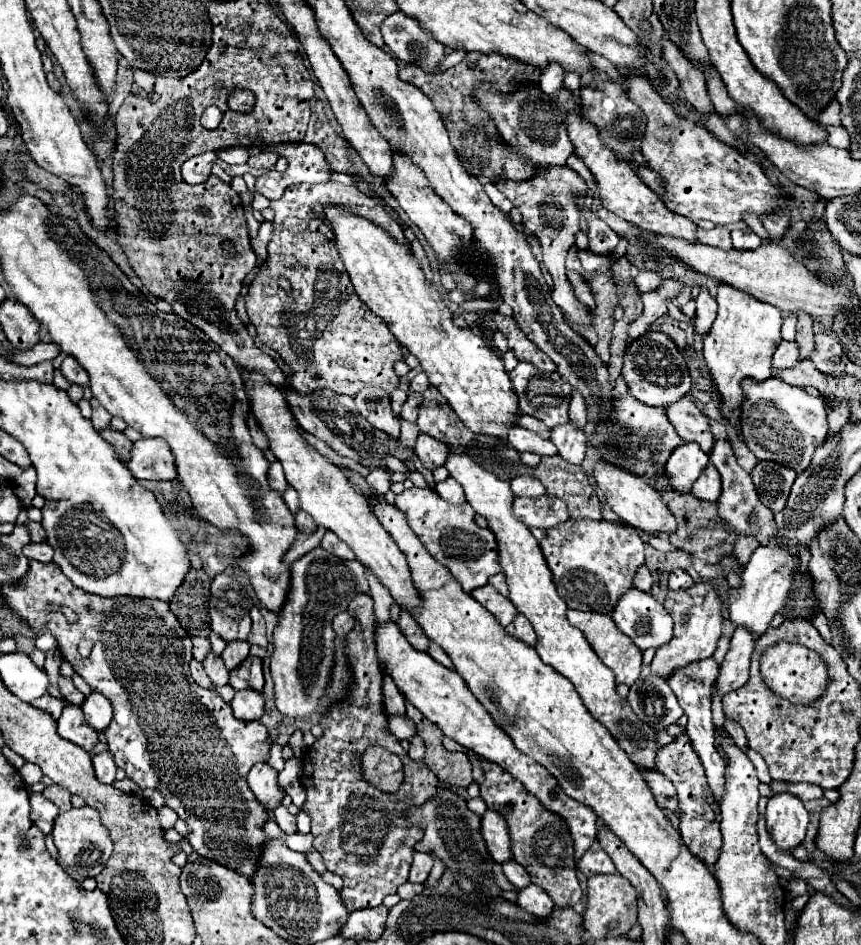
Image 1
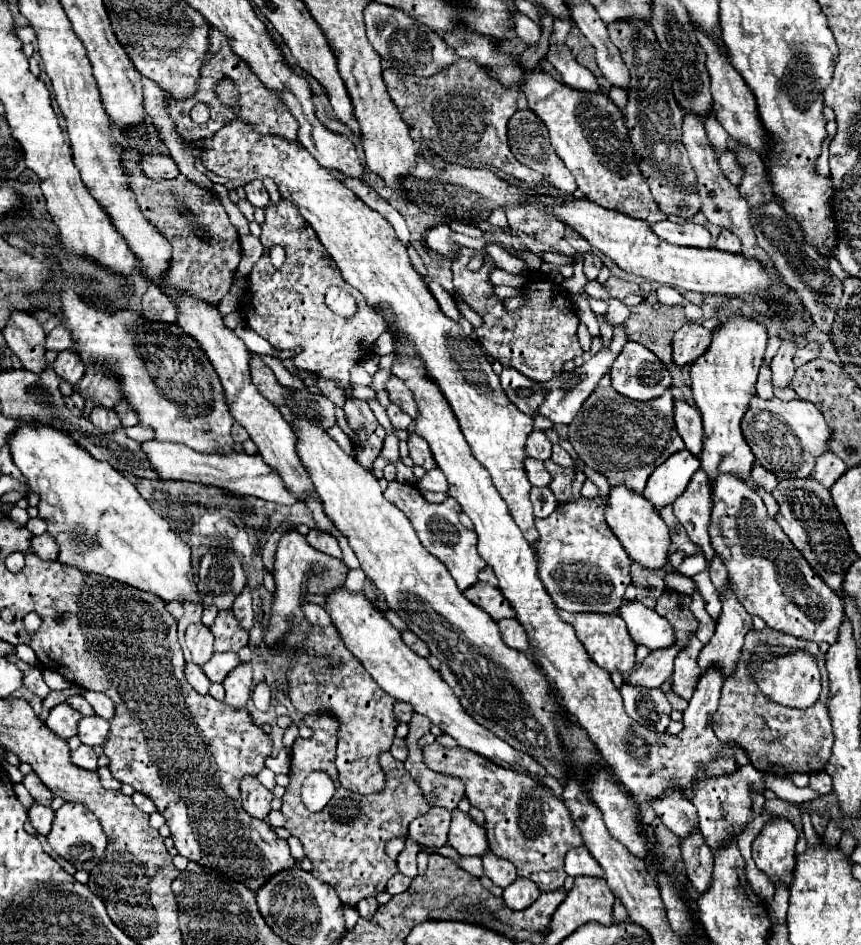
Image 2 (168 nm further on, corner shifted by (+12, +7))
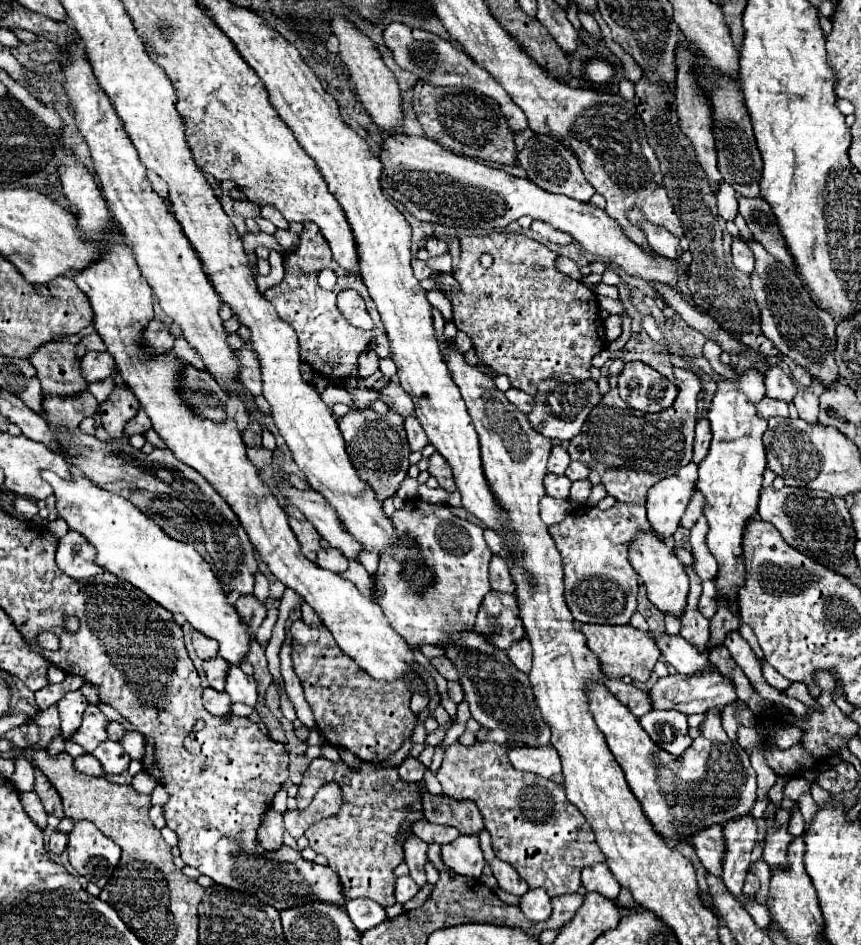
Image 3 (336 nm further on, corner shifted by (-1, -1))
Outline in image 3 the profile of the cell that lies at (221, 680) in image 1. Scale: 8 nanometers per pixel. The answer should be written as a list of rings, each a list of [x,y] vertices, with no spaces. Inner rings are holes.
[[[192,632],[192,646],[194,646],[200,660],[208,660],[218,654],[218,642],[214,642],[198,632]]]

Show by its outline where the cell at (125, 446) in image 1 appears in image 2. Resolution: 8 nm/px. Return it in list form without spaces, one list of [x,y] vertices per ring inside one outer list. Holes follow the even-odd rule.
[[[95,406],[89,420],[93,422],[93,426],[97,426],[103,432],[113,432],[113,430],[121,428],[121,422],[119,422],[117,414],[109,408],[103,408],[103,406]]]

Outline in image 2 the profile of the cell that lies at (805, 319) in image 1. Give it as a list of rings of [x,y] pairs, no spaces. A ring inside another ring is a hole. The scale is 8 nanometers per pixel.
[[[789,334],[777,356],[771,360],[771,370],[773,370],[773,386],[787,386],[793,378],[793,372],[795,372],[795,364],[793,364],[793,354],[797,350],[797,340],[793,334]]]

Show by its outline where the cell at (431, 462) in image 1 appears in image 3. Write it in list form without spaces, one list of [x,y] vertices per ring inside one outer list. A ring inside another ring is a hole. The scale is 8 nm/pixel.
[[[434,454],[430,460],[430,466],[428,466],[428,472],[430,476],[434,476],[438,480],[438,484],[448,490],[448,492],[454,492],[456,486],[454,486],[454,478],[452,478],[452,470],[450,470],[450,464],[446,462],[446,458],[442,454]]]

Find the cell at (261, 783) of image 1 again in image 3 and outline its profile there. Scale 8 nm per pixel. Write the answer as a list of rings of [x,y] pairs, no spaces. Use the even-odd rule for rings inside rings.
[[[272,808],[266,810],[262,824],[258,828],[258,844],[264,850],[278,850],[282,848],[282,834],[284,834],[284,822],[282,822],[282,814],[274,812]]]

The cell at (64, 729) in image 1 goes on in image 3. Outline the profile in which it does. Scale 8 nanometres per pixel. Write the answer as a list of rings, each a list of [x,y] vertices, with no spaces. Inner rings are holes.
[[[90,704],[84,712],[80,730],[74,734],[74,742],[84,748],[84,754],[92,754],[94,748],[108,738],[106,726],[108,726],[108,718],[100,712],[98,706]]]

